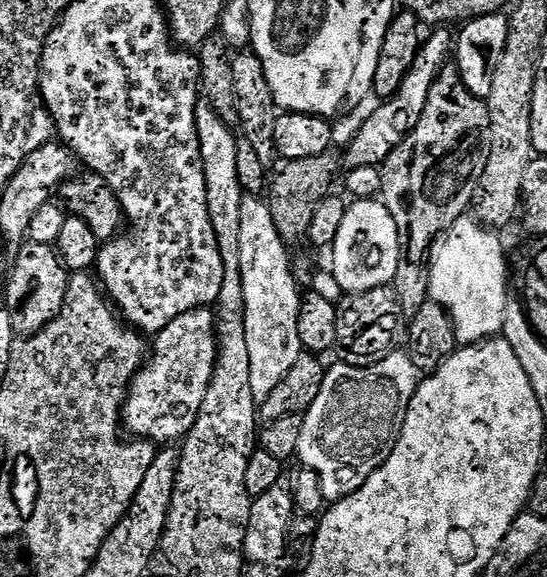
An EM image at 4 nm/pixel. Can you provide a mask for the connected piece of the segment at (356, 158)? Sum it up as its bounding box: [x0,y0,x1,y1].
[341,29,453,172]

